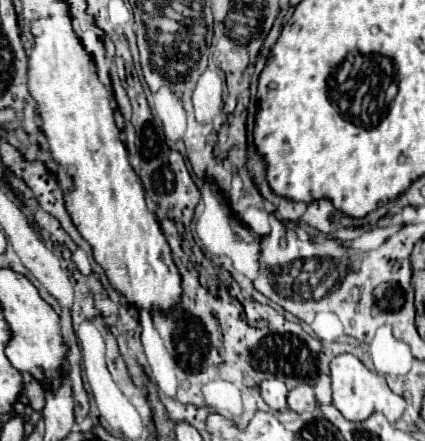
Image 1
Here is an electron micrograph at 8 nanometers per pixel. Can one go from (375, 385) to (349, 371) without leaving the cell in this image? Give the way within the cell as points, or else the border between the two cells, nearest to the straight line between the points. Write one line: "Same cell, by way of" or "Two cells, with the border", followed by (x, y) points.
Same cell, by way of (362, 375)

